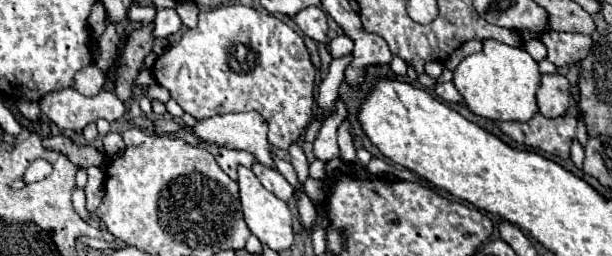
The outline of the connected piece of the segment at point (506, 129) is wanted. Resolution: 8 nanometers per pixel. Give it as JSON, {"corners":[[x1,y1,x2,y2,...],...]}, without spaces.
{"corners":[[535,114,529,122,499,122,503,134,513,138,519,144,527,144,539,148,547,154,563,154,569,158,569,146,575,138,577,118,575,116,559,116,559,118,545,118]]}

